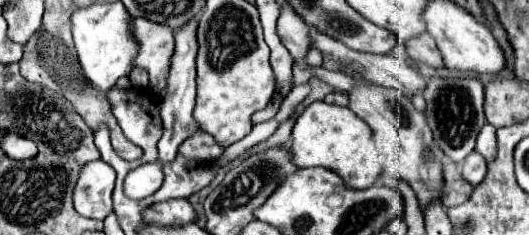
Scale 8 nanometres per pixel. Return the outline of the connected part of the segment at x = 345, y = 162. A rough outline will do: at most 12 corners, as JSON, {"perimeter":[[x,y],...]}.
{"perimeter":[[314,101],[292,129],[292,163],[368,189],[384,171],[370,127]]}

